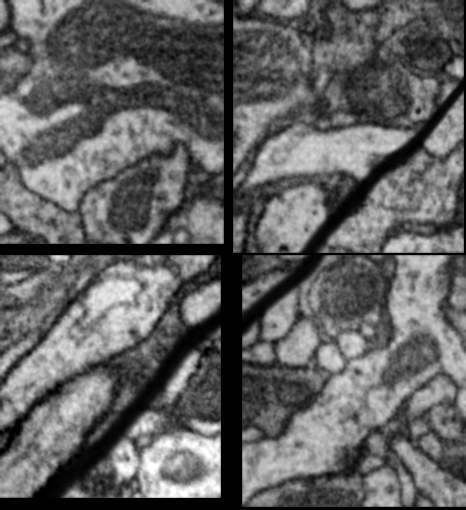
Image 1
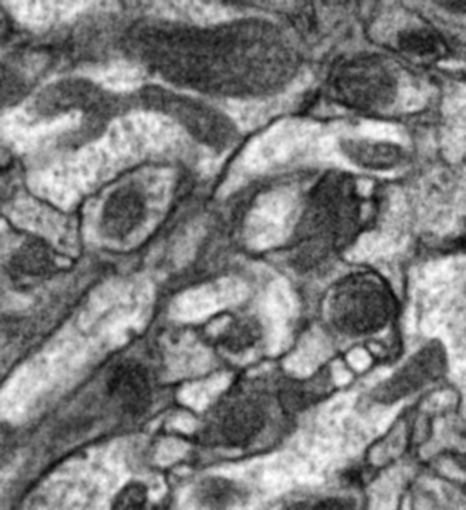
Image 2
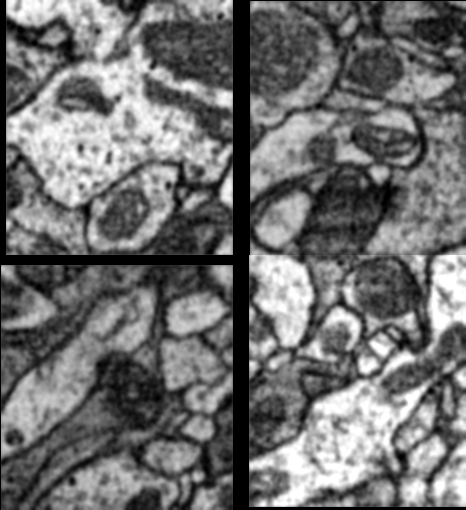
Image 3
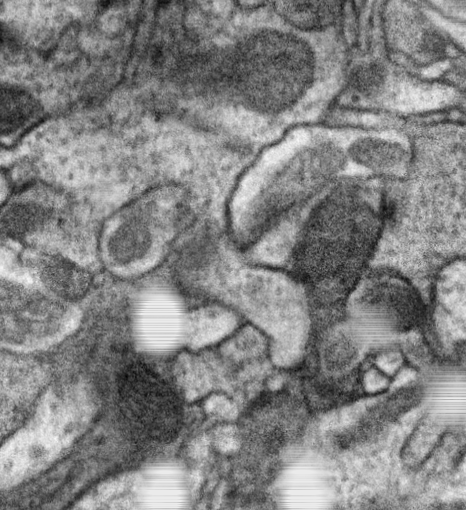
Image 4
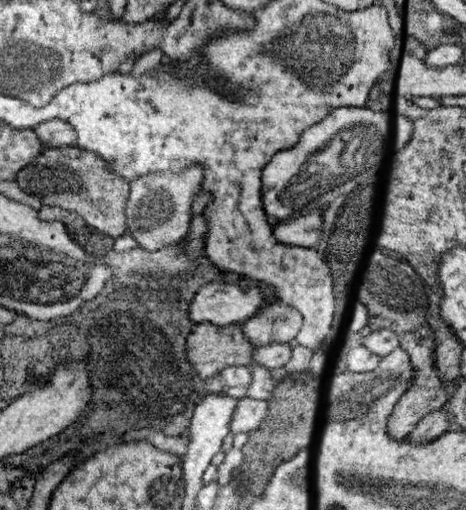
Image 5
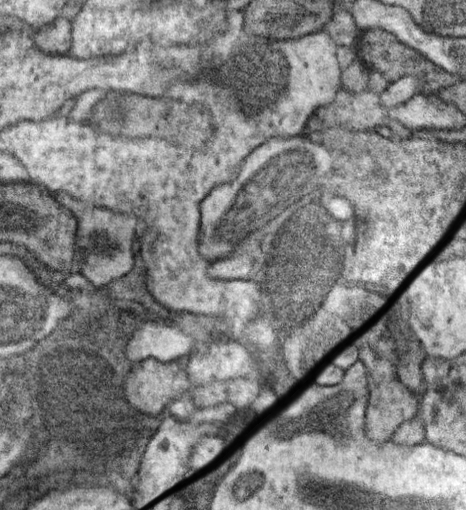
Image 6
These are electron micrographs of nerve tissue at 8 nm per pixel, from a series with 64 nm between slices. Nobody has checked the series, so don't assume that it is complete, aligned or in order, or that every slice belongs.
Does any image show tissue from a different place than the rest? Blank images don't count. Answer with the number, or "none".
none

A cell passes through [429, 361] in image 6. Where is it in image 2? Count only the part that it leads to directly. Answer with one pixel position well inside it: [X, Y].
[447, 397]

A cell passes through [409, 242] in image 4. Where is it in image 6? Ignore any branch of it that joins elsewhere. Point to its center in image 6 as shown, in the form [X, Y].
[429, 194]

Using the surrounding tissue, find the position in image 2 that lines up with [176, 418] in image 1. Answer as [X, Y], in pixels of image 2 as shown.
[206, 445]

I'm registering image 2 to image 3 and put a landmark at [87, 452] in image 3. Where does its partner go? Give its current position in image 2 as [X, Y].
[76, 443]

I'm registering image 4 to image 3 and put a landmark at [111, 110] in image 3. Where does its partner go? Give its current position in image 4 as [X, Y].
[120, 130]

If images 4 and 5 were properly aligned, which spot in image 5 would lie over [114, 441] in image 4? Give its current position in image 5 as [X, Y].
[125, 408]

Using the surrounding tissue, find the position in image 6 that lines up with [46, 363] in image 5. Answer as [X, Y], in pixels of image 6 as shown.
[1, 402]

